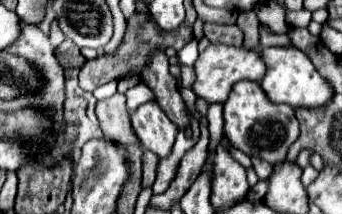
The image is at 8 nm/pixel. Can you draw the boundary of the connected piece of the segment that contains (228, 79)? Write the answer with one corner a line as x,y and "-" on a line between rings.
209,44
207,50
199,54
193,68
195,68
195,82
191,88
193,88
195,96
203,98
207,104
215,104
215,102
223,104
235,82
239,82
239,80
257,82
265,74
265,64
257,50
247,50
243,46
237,48
237,46
227,46
227,44

